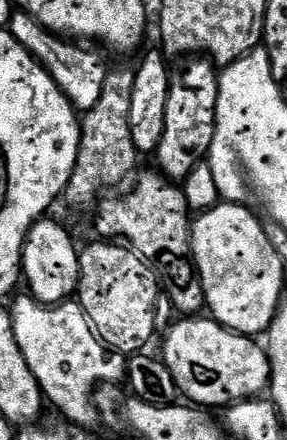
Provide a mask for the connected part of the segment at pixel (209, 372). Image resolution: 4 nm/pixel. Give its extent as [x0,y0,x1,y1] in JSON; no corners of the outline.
[162,318,271,410]

